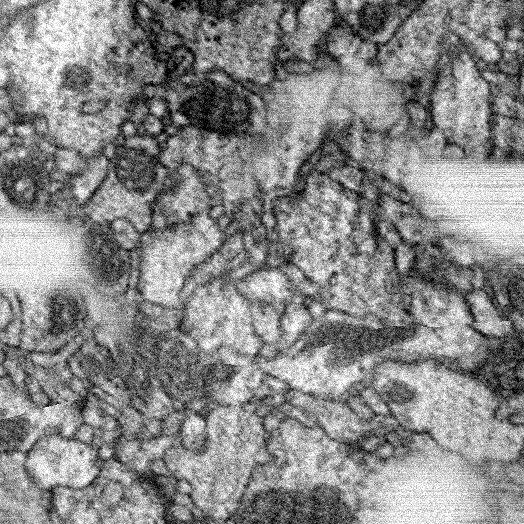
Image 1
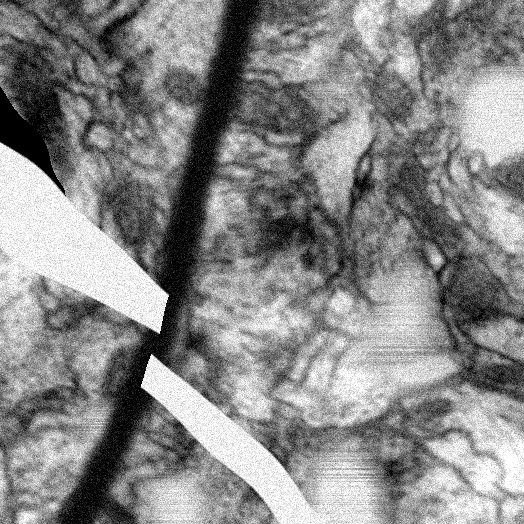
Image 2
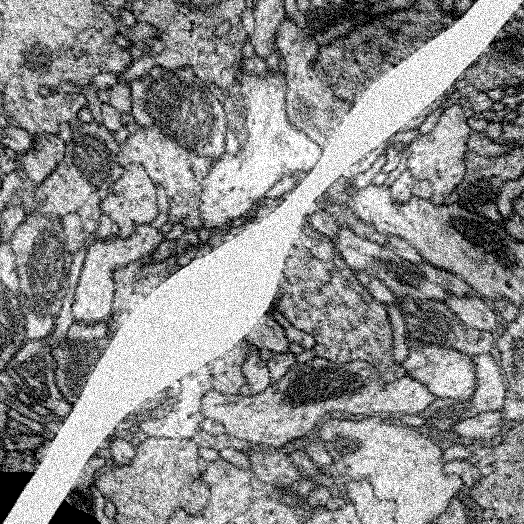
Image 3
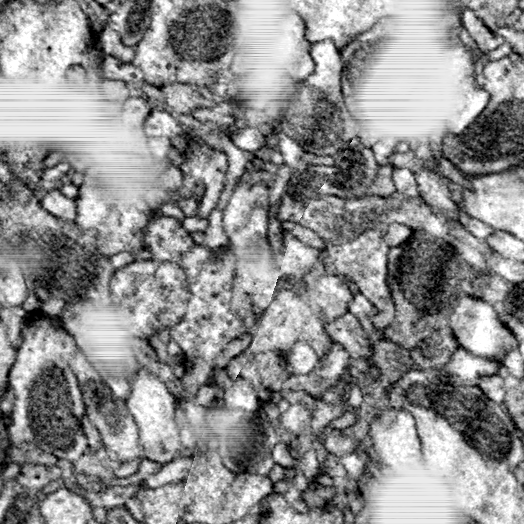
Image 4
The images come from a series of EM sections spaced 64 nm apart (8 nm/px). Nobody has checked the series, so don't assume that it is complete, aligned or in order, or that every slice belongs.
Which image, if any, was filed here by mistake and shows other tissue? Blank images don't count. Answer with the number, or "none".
none

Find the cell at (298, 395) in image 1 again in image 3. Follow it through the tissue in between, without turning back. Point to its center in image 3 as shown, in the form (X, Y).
(271, 467)

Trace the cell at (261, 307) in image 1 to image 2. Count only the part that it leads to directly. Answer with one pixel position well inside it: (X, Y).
(321, 371)

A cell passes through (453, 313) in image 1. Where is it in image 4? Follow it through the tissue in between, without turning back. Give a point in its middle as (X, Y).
(477, 325)

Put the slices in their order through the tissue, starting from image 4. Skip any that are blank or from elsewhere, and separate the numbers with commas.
4, 2, 3, 1

